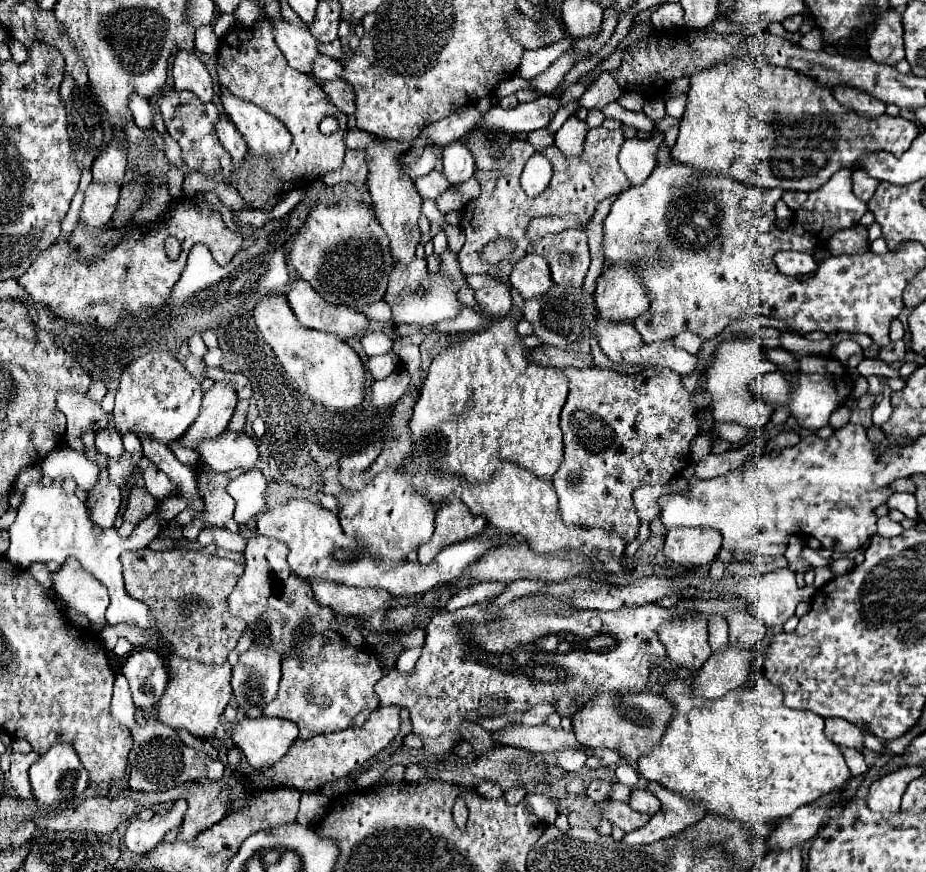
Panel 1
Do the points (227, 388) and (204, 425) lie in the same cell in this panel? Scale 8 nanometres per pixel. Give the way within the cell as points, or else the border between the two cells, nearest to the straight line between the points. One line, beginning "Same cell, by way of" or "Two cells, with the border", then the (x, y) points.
Same cell, by way of (216, 407)

